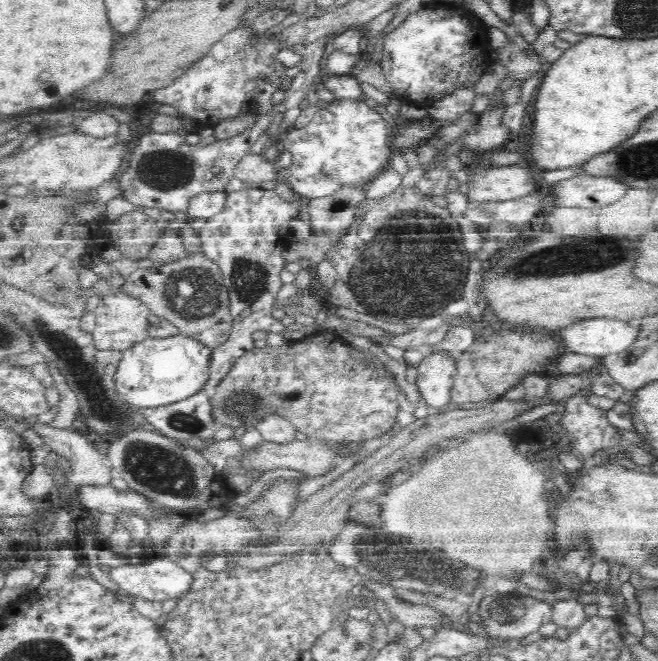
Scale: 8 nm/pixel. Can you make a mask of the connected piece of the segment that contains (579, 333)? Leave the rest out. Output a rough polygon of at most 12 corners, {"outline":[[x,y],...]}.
{"outline":[[589,318],[558,330],[568,352],[604,357],[640,338],[639,321]]}

